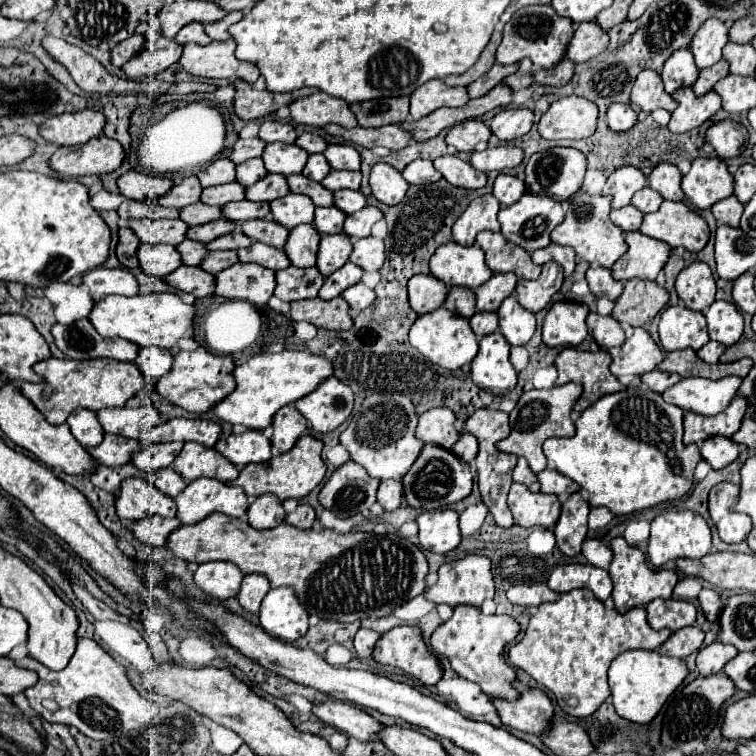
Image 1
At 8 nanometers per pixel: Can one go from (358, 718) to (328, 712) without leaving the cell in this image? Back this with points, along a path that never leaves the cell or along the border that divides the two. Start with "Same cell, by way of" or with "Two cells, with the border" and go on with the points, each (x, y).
Same cell, by way of (341, 718)

